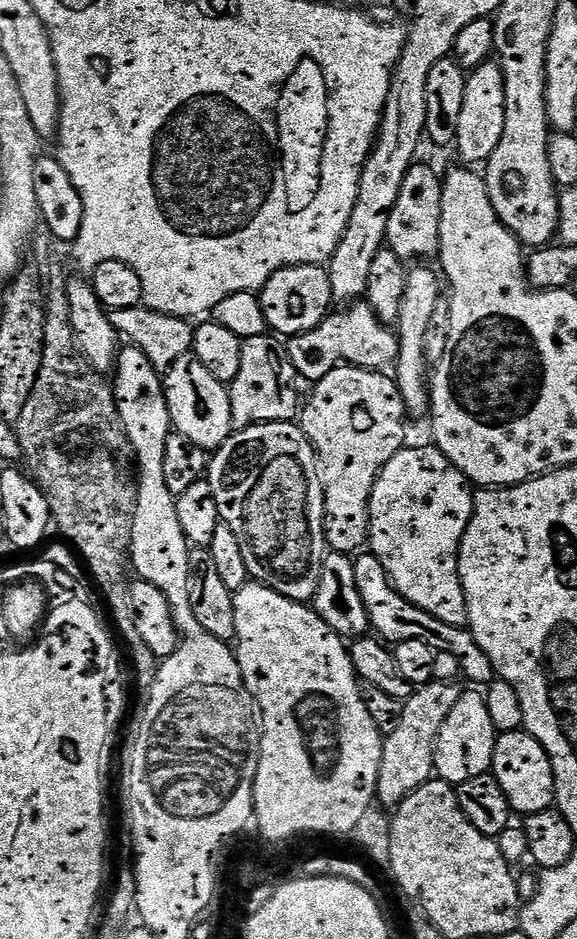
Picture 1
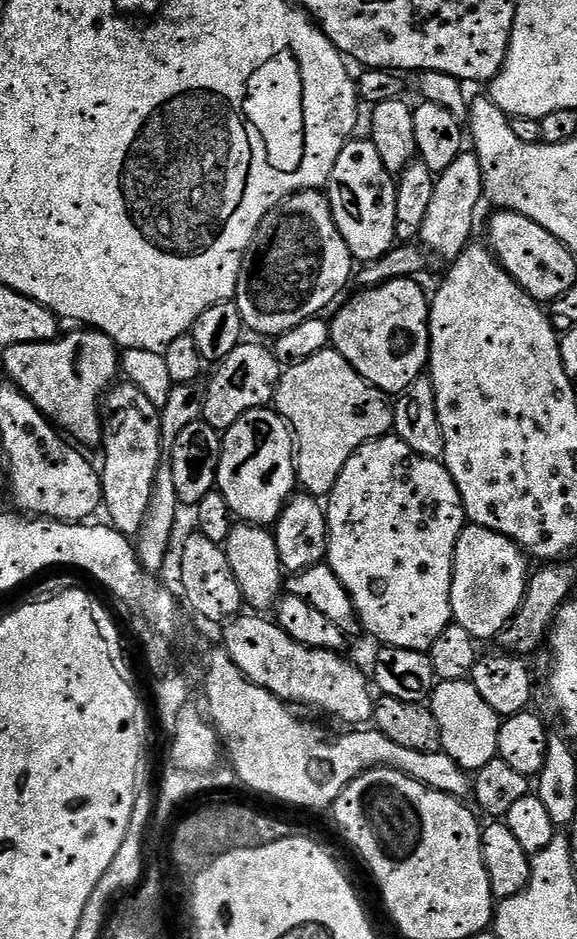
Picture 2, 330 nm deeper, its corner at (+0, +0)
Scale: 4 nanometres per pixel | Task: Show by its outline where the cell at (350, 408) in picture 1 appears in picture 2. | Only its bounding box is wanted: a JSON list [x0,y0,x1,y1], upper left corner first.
[274,346,394,498]

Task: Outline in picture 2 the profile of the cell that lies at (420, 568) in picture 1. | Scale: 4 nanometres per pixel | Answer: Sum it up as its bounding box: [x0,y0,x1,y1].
[326,434,466,652]

